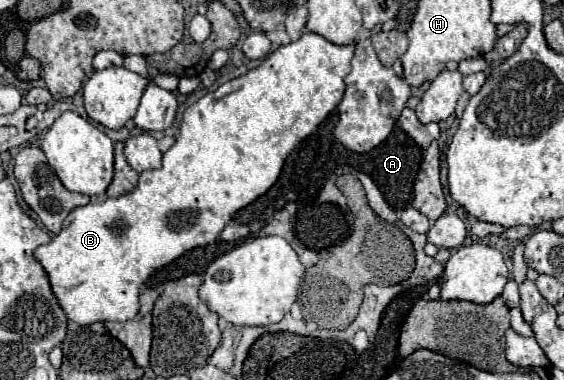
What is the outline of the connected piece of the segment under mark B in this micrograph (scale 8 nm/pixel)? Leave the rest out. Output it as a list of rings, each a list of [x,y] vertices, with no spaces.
[[[306,31],[298,41],[270,53],[256,69],[220,85],[216,91],[206,93],[194,105],[186,107],[180,135],[164,153],[162,167],[158,171],[142,171],[132,193],[76,207],[66,217],[68,223],[64,223],[62,231],[50,243],[40,245],[34,251],[34,259],[46,269],[50,287],[68,321],[92,325],[96,321],[124,323],[134,319],[138,313],[138,293],[156,269],[172,263],[194,247],[216,241],[222,229],[224,241],[248,237],[250,229],[230,221],[232,215],[264,195],[276,183],[288,153],[336,109],[346,89],[344,77],[350,73],[352,57],[354,43],[334,45],[322,35]]]

